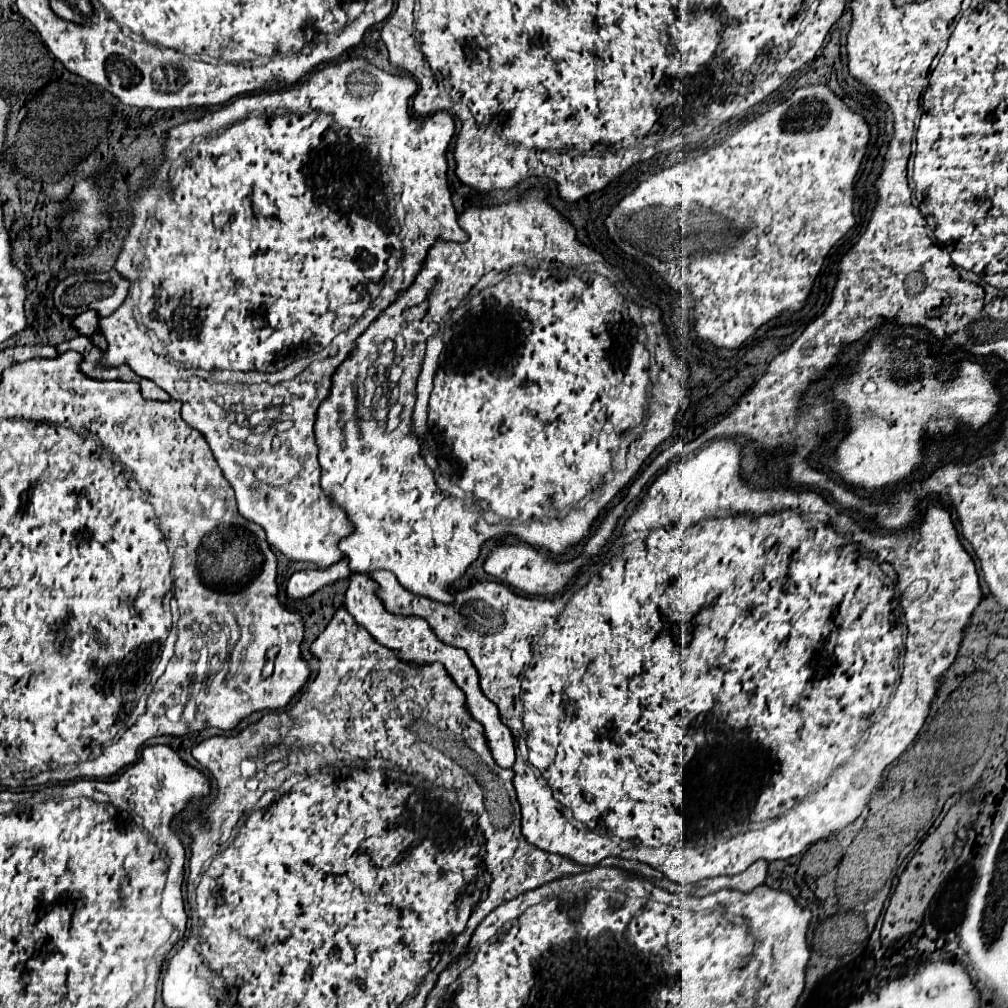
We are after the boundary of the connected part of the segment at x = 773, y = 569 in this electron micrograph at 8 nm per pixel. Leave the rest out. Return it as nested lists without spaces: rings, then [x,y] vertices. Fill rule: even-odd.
[[[722,438],[722,440],[716,440],[716,442],[712,442],[712,444],[708,444],[708,446],[704,446],[704,448],[702,448],[702,450],[700,450],[700,452],[698,452],[698,454],[696,454],[696,456],[692,456],[692,457],[690,457],[690,458],[688,458],[688,459],[685,459],[685,458],[682,458],[682,459],[680,459],[680,461],[678,461],[678,462],[676,462],[676,464],[670,464],[670,465],[669,465],[669,466],[668,466],[668,470],[666,470],[666,472],[664,472],[664,474],[662,474],[662,476],[658,476],[658,478],[656,478],[656,480],[654,480],[654,482],[652,482],[652,484],[650,484],[650,488],[648,488],[648,490],[646,490],[646,494],[644,494],[644,496],[642,496],[642,498],[640,498],[640,500],[638,500],[638,504],[636,504],[636,510],[634,510],[634,512],[632,512],[632,514],[630,514],[630,516],[628,516],[628,520],[626,520],[626,524],[624,524],[624,528],[622,528],[622,536],[620,536],[620,538],[618,538],[618,544],[620,544],[620,546],[618,546],[618,550],[616,550],[616,554],[614,554],[614,556],[612,556],[612,558],[610,558],[610,560],[608,560],[608,562],[604,562],[604,564],[600,564],[600,566],[598,566],[598,568],[596,568],[596,570],[594,570],[594,574],[592,574],[592,578],[590,578],[590,582],[588,582],[588,584],[586,584],[586,586],[582,586],[582,588],[580,588],[580,590],[578,590],[578,592],[576,592],[576,594],[574,594],[574,596],[572,596],[572,598],[570,598],[570,602],[568,602],[568,604],[566,604],[566,606],[564,606],[564,602],[562,602],[562,600],[560,600],[560,598],[524,598],[524,596],[516,596],[516,594],[514,594],[514,592],[513,592],[513,591],[512,591],[512,590],[508,590],[508,586],[506,586],[506,585],[504,585],[504,584],[502,584],[502,583],[499,583],[499,582],[497,582],[497,581],[487,581],[487,582],[478,582],[478,583],[476,583],[476,584],[474,584],[474,585],[472,585],[472,586],[470,586],[470,587],[469,587],[469,588],[467,588],[467,589],[466,589],[466,590],[462,590],[462,591],[461,591],[461,592],[456,592],[456,600],[454,600],[454,604],[442,604],[442,602],[436,602],[436,600],[430,600],[430,598],[424,598],[424,596],[418,596],[418,594],[412,594],[412,592],[408,592],[408,590],[404,590],[404,586],[400,586],[400,582],[398,582],[398,580],[396,580],[396,576],[394,576],[394,574],[392,574],[392,572],[388,572],[388,570],[374,570],[374,572],[372,572],[372,574],[368,574],[368,576],[370,576],[370,578],[372,578],[372,580],[374,580],[374,582],[378,582],[378,590],[376,590],[376,594],[378,594],[378,598],[380,598],[380,600],[382,600],[382,602],[384,602],[384,606],[386,606],[386,610],[388,610],[388,612],[392,612],[392,614],[400,614],[400,616],[418,616],[418,618],[424,618],[424,620],[426,620],[426,622],[428,622],[428,626],[430,626],[430,628],[432,628],[432,632],[434,632],[434,634],[436,634],[436,636],[438,636],[438,640],[442,640],[442,642],[444,642],[444,644],[448,644],[448,646],[456,646],[456,648],[464,648],[464,650],[466,650],[466,654],[468,654],[468,656],[470,656],[470,660],[472,660],[472,664],[474,664],[474,668],[476,668],[476,670],[478,670],[478,674],[480,674],[480,688],[482,688],[482,692],[484,692],[484,696],[488,696],[488,700],[492,700],[492,702],[494,702],[494,704],[496,704],[496,706],[498,706],[498,710],[500,710],[500,718],[502,718],[502,720],[504,720],[504,724],[506,724],[506,726],[508,726],[508,728],[510,728],[510,730],[512,730],[512,736],[514,736],[514,744],[516,744],[516,762],[514,762],[514,766],[512,766],[512,770],[514,770],[514,780],[512,780],[512,784],[514,784],[514,788],[516,788],[516,794],[518,794],[518,802],[520,802],[520,806],[522,806],[522,834],[524,834],[524,838],[526,838],[526,842],[528,842],[528,844],[532,844],[532,846],[536,846],[536,848],[538,848],[538,850],[544,850],[544,852],[552,852],[552,854],[560,854],[560,856],[566,856],[566,858],[570,858],[570,860],[572,860],[572,862],[576,862],[576,864],[584,864],[584,866],[594,866],[594,864],[598,864],[598,862],[600,862],[600,860],[604,860],[604,858],[608,858],[608,856],[618,856],[618,858],[626,858],[626,860],[638,860],[638,862],[644,862],[644,864],[648,864],[648,866],[652,866],[652,868],[656,868],[656,870],[658,870],[658,872],[662,872],[662,874],[664,874],[664,878],[668,878],[668,880],[672,880],[672,882],[680,882],[680,884],[692,884],[692,882],[698,882],[698,880],[704,880],[704,878],[712,878],[712,876],[722,876],[722,874],[740,874],[740,872],[744,872],[744,870],[746,870],[746,868],[748,868],[748,866],[750,866],[750,864],[754,864],[754,862],[756,862],[756,860],[760,860],[760,858],[764,858],[764,860],[766,860],[766,862],[774,862],[774,860],[788,860],[788,858],[792,858],[792,856],[798,856],[798,854],[802,854],[802,852],[806,852],[806,850],[808,850],[808,846],[810,846],[810,844],[814,844],[814,842],[818,842],[818,840],[824,840],[824,838],[828,838],[828,836],[832,836],[832,834],[838,834],[838,832],[840,832],[840,830],[844,830],[844,828],[846,828],[846,826],[848,826],[848,824],[850,824],[850,822],[854,822],[854,820],[856,820],[856,818],[858,818],[858,816],[860,816],[860,812],[862,812],[862,810],[864,810],[864,808],[866,808],[866,804],[868,804],[868,802],[870,802],[870,798],[872,798],[872,794],[874,794],[874,792],[876,792],[876,790],[878,790],[878,788],[880,788],[880,784],[882,784],[882,774],[884,774],[884,770],[886,770],[886,768],[888,768],[888,766],[890,766],[890,764],[892,764],[892,762],[894,762],[894,760],[896,760],[896,758],[898,758],[898,756],[900,756],[900,754],[902,754],[902,752],[904,752],[904,750],[906,750],[906,748],[908,748],[908,746],[910,746],[910,744],[912,744],[912,740],[914,740],[914,738],[916,738],[916,734],[918,734],[918,732],[920,732],[920,728],[922,728],[922,724],[924,724],[924,720],[926,720],[926,716],[928,716],[928,712],[930,712],[930,704],[932,704],[932,698],[934,698],[934,696],[936,696],[936,692],[938,692],[938,688],[940,688],[940,680],[942,680],[942,678],[944,678],[944,674],[946,674],[946,672],[948,672],[948,668],[950,668],[950,666],[952,666],[952,662],[954,662],[954,658],[956,658],[956,654],[958,654],[958,648],[960,648],[960,644],[962,644],[962,638],[964,638],[964,630],[966,630],[966,628],[968,628],[968,624],[970,624],[970,618],[972,618],[972,614],[974,614],[974,610],[976,610],[976,606],[978,606],[978,604],[980,604],[980,600],[982,600],[982,590],[980,590],[980,584],[978,584],[978,574],[976,574],[976,566],[974,566],[974,560],[972,560],[972,558],[970,558],[970,554],[968,554],[968,552],[966,552],[966,550],[964,550],[964,548],[962,548],[962,544],[960,544],[960,540],[958,540],[958,534],[956,534],[956,530],[954,530],[954,524],[952,524],[952,518],[950,518],[950,512],[948,512],[948,508],[944,508],[944,506],[942,506],[942,504],[938,504],[938,502],[932,502],[932,504],[928,504],[928,508],[926,508],[926,512],[924,512],[924,514],[922,514],[922,518],[920,518],[920,522],[918,522],[918,524],[916,524],[916,526],[912,526],[912,528],[910,528],[910,530],[906,530],[906,532],[894,532],[894,534],[885,534],[885,535],[877,535],[877,536],[873,536],[873,535],[871,535],[871,534],[870,534],[870,533],[869,533],[869,532],[864,532],[864,530],[860,530],[860,526],[856,526],[856,522],[852,522],[852,518],[850,518],[850,516],[848,516],[848,514],[842,514],[842,512],[840,512],[840,510],[838,510],[838,508],[834,508],[834,504],[830,504],[830,502],[828,502],[828,500],[826,500],[826,498],[824,498],[824,496],[822,496],[822,494],[818,494],[818,492],[816,492],[816,491],[814,491],[814,490],[804,490],[804,491],[801,491],[801,492],[795,492],[795,491],[792,491],[792,490],[791,490],[791,489],[790,489],[790,486],[787,486],[787,485],[786,485],[786,484],[782,484],[782,485],[780,485],[780,484],[776,484],[776,486],[770,486],[770,488],[762,488],[762,490],[760,490],[760,488],[754,488],[754,486],[750,486],[750,482],[748,482],[748,480],[746,480],[746,478],[744,478],[744,476],[742,476],[742,472],[740,472],[740,458],[742,458],[742,446],[740,446],[740,444],[736,444],[736,442],[734,442],[734,440],[730,440],[730,438]],[[888,562],[890,562],[890,564],[892,564],[892,566],[894,566],[894,570],[896,570],[896,572],[898,572],[898,590],[904,590],[904,588],[906,588],[906,589],[905,589],[905,590],[904,590],[904,591],[902,591],[902,595],[901,595],[901,597],[900,597],[900,600],[898,600],[898,594],[896,594],[896,572],[894,572],[894,570],[892,570],[892,566],[888,566]],[[900,606],[901,606],[901,608],[902,608],[902,610],[904,610],[904,614],[906,614],[906,628],[908,628],[908,636],[906,636],[906,654],[904,654],[904,630],[902,630],[902,626],[900,626],[900,622],[898,622],[898,620],[900,620],[900,618],[898,618],[898,616],[900,616]],[[538,636],[540,636],[540,640],[538,640],[538,642],[536,642],[536,656],[534,656],[534,658],[532,658],[532,666],[530,666],[530,668],[528,668],[528,670],[526,670],[526,674],[524,674],[524,678],[522,678],[522,694],[520,694],[520,686],[518,686],[518,676],[520,676],[520,672],[522,672],[522,670],[524,670],[524,664],[526,664],[526,662],[528,662],[528,660],[530,660],[530,644],[532,644],[532,640],[534,640],[534,638],[538,638]],[[518,696],[520,696],[520,698],[524,698],[524,726],[522,726],[522,720],[520,720],[520,718],[522,718],[522,706],[520,706],[520,704],[518,704]],[[864,732],[866,732],[866,736],[864,736],[864,742],[862,742],[862,746],[860,746],[860,750],[856,750],[856,744],[858,744],[858,742],[860,742],[860,738],[862,738],[862,734],[864,734]],[[528,762],[530,762],[530,764],[532,764],[532,766],[534,766],[534,768],[538,768],[538,770],[540,770],[540,772],[542,772],[542,776],[544,776],[544,778],[546,778],[546,782],[548,782],[548,784],[546,784],[546,782],[544,782],[544,780],[542,780],[542,778],[540,778],[540,776],[538,776],[538,774],[536,774],[536,770],[534,770],[534,768],[532,768],[532,766],[530,766],[530,764],[528,764]],[[766,790],[768,790],[768,802],[766,802],[766,804],[762,804],[762,802],[760,802],[760,804],[758,804],[758,800],[760,800],[760,798],[762,798],[762,796],[764,796],[764,798],[766,798]],[[552,794],[554,794],[554,798],[556,798],[556,800],[558,800],[558,802],[560,802],[560,804],[562,804],[562,806],[564,806],[564,808],[568,808],[568,810],[572,810],[572,816],[574,816],[574,818],[576,818],[576,820],[578,820],[578,822],[576,822],[576,820],[572,820],[572,818],[566,818],[566,816],[564,816],[564,814],[562,814],[562,812],[560,812],[560,810],[558,810],[558,802],[556,802],[556,800],[554,800],[554,798],[552,798]],[[582,822],[584,822],[584,824],[586,824],[586,826],[588,826],[588,828],[590,828],[590,830],[596,830],[596,832],[600,832],[600,834],[588,834],[588,828],[584,828],[584,826],[582,826]],[[685,844],[694,844],[694,846],[700,846],[700,848],[702,848],[702,846],[708,846],[708,848],[710,848],[710,846],[714,846],[714,848],[710,848],[710,850],[706,850],[706,848],[704,848],[704,850],[690,850],[690,852],[682,852],[682,850],[680,850],[680,849],[683,849],[683,848],[684,848],[684,847],[685,847]]]

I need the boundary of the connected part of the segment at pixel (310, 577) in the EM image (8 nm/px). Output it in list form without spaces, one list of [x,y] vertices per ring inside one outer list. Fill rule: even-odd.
[[[348,558],[340,560],[338,564],[330,566],[328,570],[301,570],[294,572],[288,578],[286,584],[286,594],[292,600],[304,600],[312,596],[316,590],[320,590],[326,584],[332,584],[340,578],[348,578],[350,568],[348,568]]]

